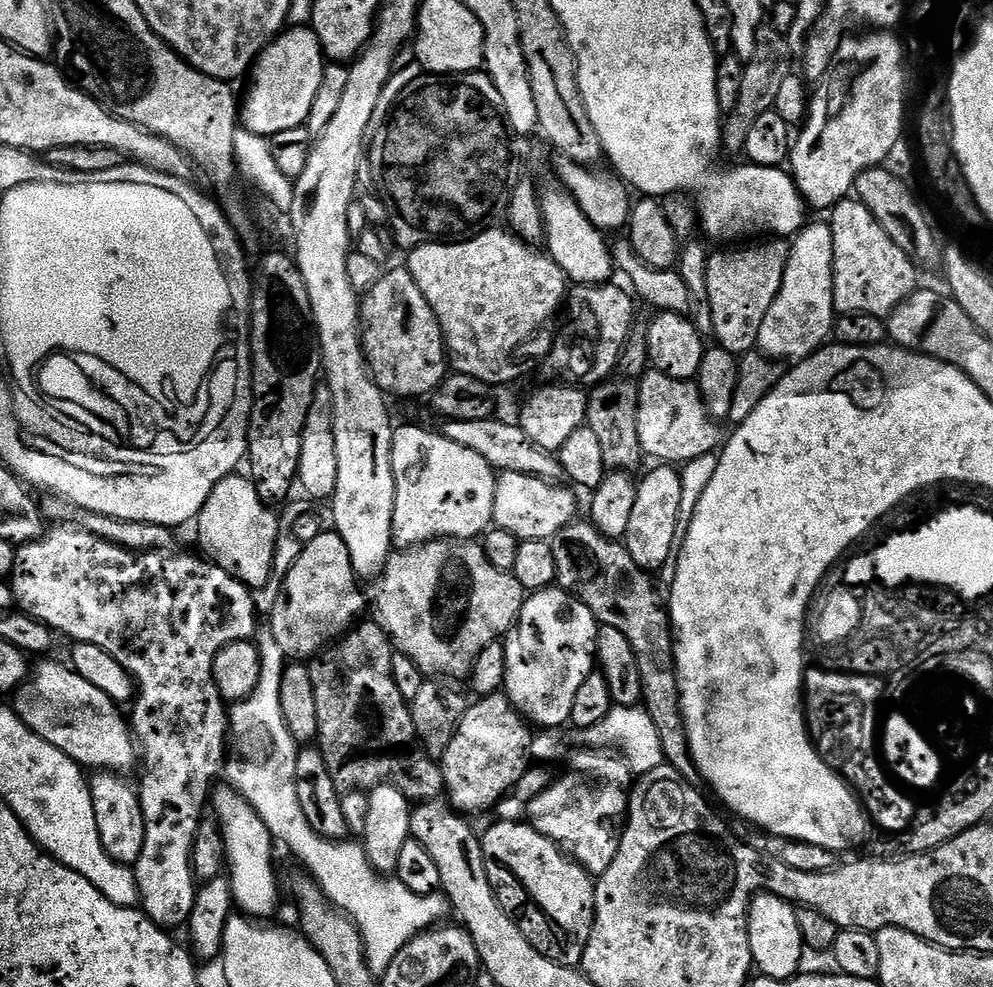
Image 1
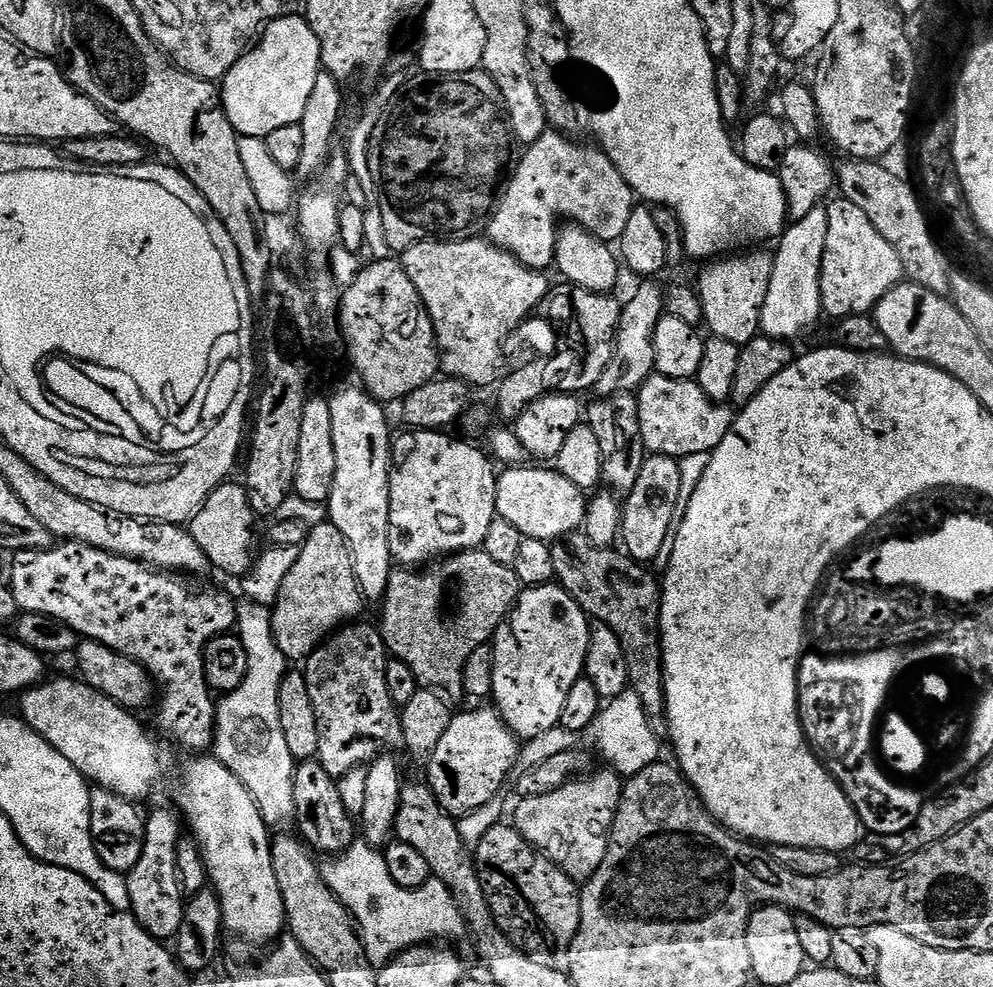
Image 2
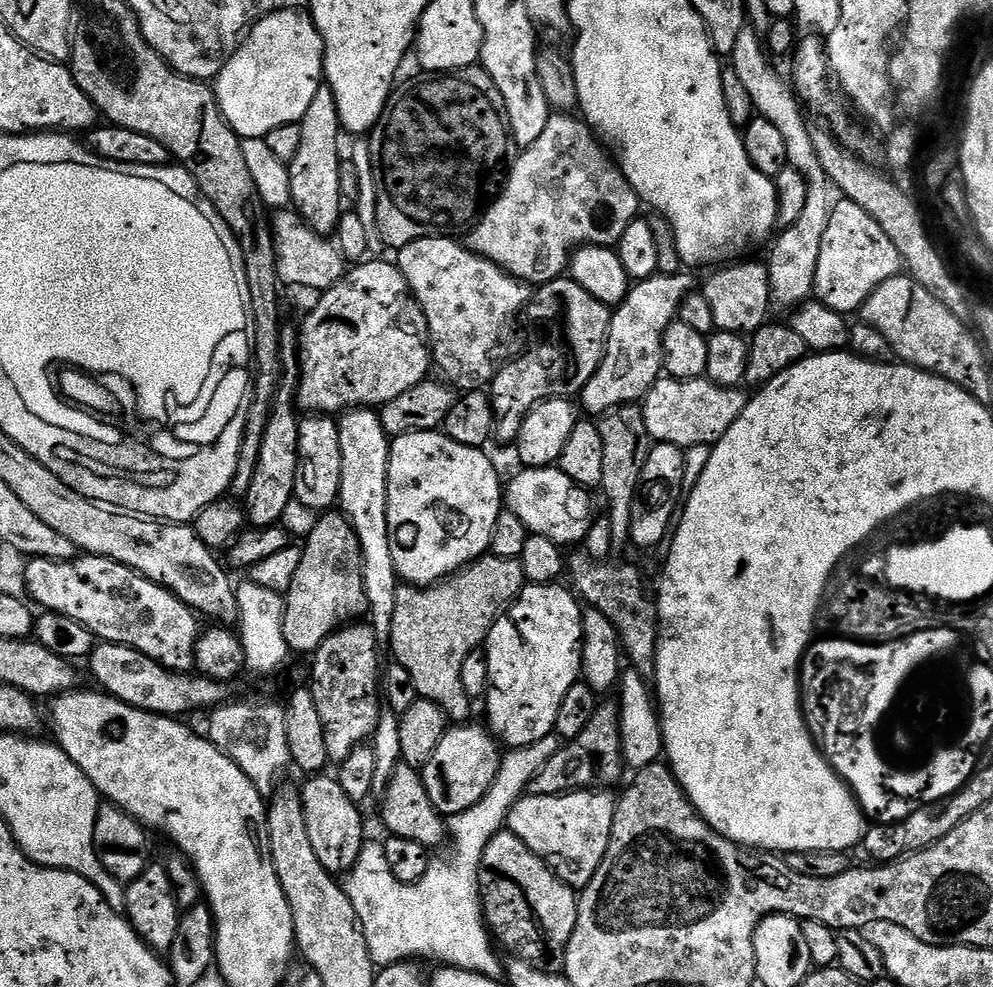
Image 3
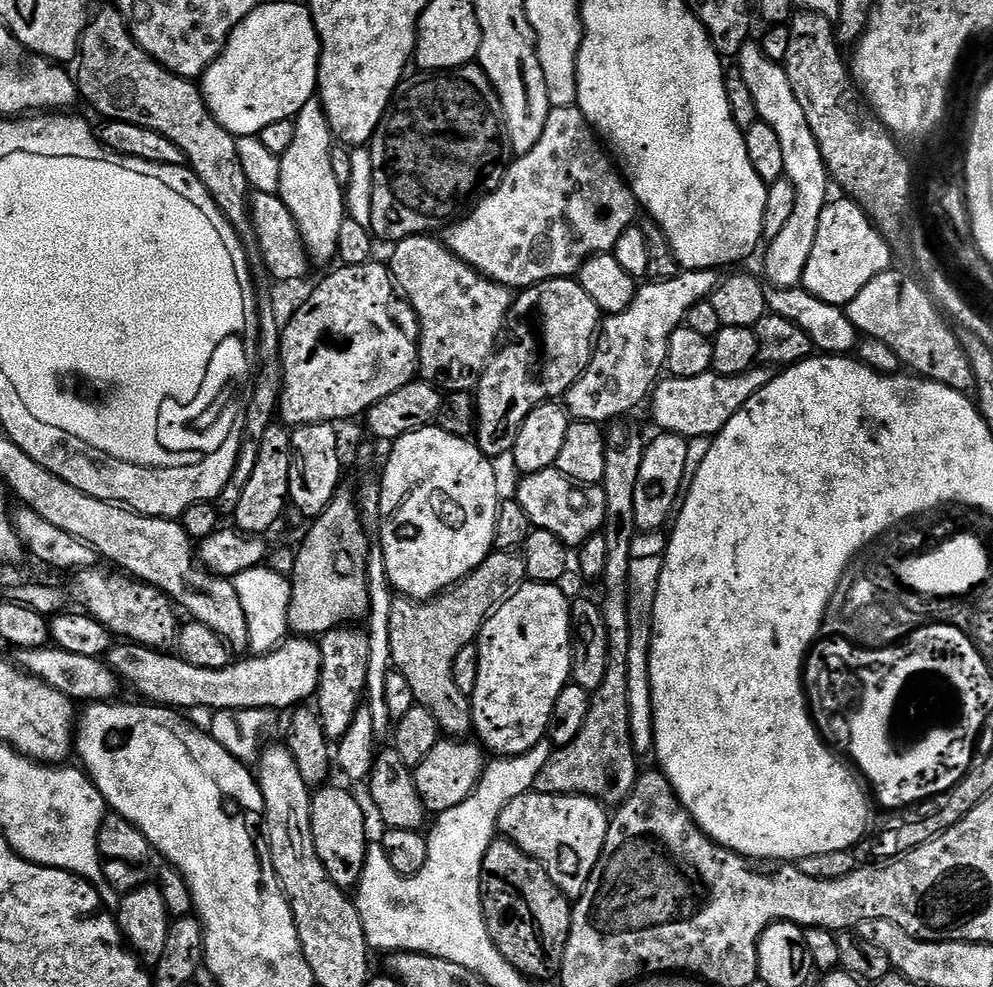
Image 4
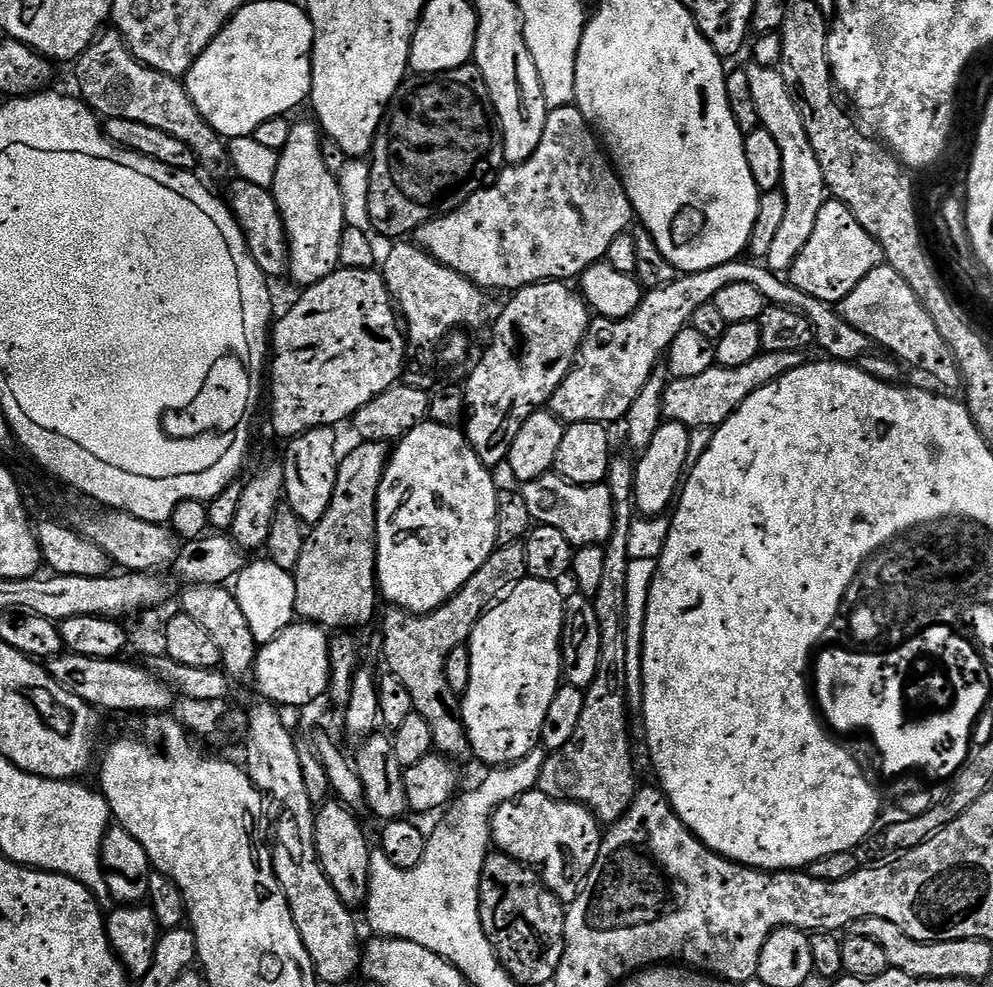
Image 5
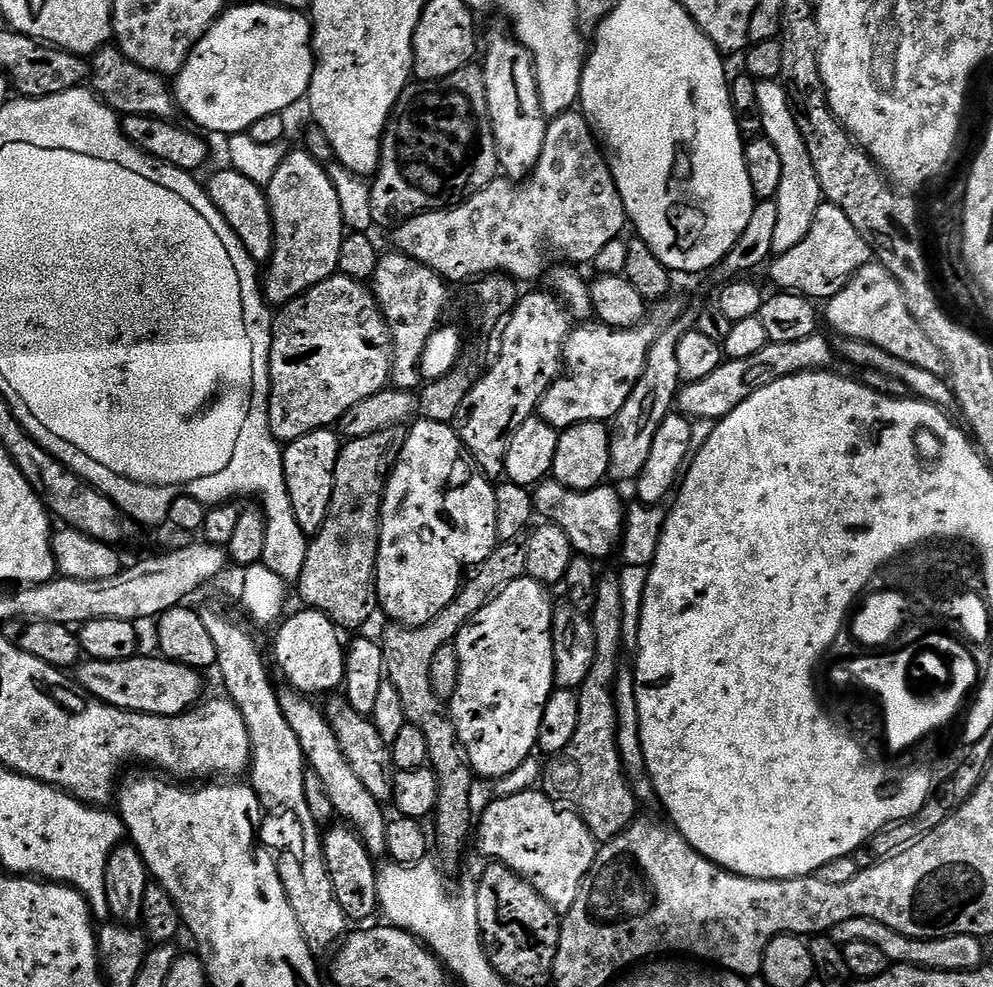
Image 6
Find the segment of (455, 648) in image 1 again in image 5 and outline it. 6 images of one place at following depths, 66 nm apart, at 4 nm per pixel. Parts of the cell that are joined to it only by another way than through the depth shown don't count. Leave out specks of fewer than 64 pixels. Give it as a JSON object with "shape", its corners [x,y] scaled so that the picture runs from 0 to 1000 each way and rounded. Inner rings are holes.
{"shape":[[[527,550],[504,551],[499,558],[493,561],[491,568],[471,587],[469,594],[459,599],[444,616],[420,622],[411,620],[408,616],[392,615],[391,621],[387,624],[387,669],[391,672],[390,680],[399,685],[401,691],[405,691],[405,695],[409,695],[409,700],[413,702],[415,720],[429,727],[429,733],[433,736],[436,759],[456,772],[463,772],[467,765],[470,767],[473,759],[469,736],[463,726],[463,706],[459,705],[457,699],[453,699],[449,692],[449,666],[453,659],[470,653],[472,646],[475,645],[476,634],[486,626],[492,615],[514,606],[514,602],[518,602],[518,594],[522,594],[522,590],[530,587],[533,587],[533,582]]]}

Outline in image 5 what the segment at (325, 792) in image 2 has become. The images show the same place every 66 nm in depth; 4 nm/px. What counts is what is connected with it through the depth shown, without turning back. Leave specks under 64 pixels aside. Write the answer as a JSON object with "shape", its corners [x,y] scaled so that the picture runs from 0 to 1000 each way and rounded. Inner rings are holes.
{"shape":[[[327,813],[321,816],[318,829],[318,867],[322,871],[324,881],[336,898],[336,906],[344,910],[348,919],[355,922],[366,921],[371,914],[373,898],[373,869],[376,860],[371,859],[371,851],[367,848],[367,839],[363,836],[360,824],[349,815]]]}

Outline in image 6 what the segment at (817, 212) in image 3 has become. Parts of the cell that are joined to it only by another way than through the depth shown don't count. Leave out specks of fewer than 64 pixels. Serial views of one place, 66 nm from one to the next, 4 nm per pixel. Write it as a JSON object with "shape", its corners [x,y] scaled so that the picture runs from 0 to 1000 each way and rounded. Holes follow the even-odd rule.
{"shape":[[[767,81],[763,84],[763,107],[767,110],[767,135],[768,141],[779,144],[779,152],[783,152],[785,163],[788,164],[788,185],[783,188],[783,197],[780,204],[783,209],[783,226],[779,232],[778,256],[784,257],[796,253],[799,249],[804,249],[812,237],[816,237],[816,229],[820,229],[820,217],[827,209],[828,200],[824,188],[824,176],[820,176],[820,164],[816,164],[816,152],[812,152],[812,143],[808,140],[808,132],[804,132],[802,117],[798,106],[794,103],[794,92],[789,84],[780,81]]]}

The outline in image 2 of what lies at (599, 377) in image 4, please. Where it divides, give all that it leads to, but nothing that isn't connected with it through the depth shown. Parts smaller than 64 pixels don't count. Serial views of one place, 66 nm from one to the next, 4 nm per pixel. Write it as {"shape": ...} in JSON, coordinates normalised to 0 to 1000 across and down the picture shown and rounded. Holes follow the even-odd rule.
{"shape":[[[649,286],[636,300],[633,308],[624,314],[624,333],[620,335],[620,354],[614,363],[614,371],[606,375],[606,383],[598,391],[601,402],[617,401],[623,397],[639,398],[661,377],[659,367],[659,334],[666,320],[670,319],[670,297],[661,286]]]}

